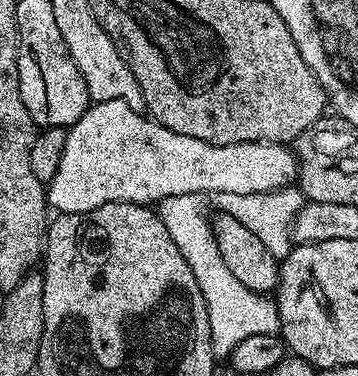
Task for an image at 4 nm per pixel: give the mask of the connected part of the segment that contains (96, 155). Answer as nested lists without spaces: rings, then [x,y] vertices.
[[[95,102],[88,107],[87,112],[76,124],[72,124],[65,142],[65,154],[61,156],[61,166],[57,168],[57,174],[46,185],[48,205],[56,213],[61,212],[88,212],[102,204],[109,202],[129,202],[130,204],[158,205],[159,202],[170,195],[193,195],[193,194],[261,194],[262,192],[275,192],[294,185],[297,180],[297,161],[295,153],[286,143],[266,144],[261,142],[241,142],[240,144],[210,144],[201,142],[201,138],[185,138],[185,134],[177,134],[165,126],[161,126],[150,116],[135,112],[125,102]]]

